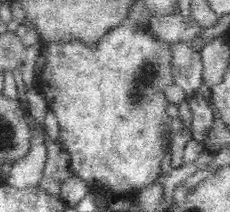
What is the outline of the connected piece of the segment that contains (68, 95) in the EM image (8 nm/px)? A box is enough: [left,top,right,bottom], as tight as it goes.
[34,18,176,195]

